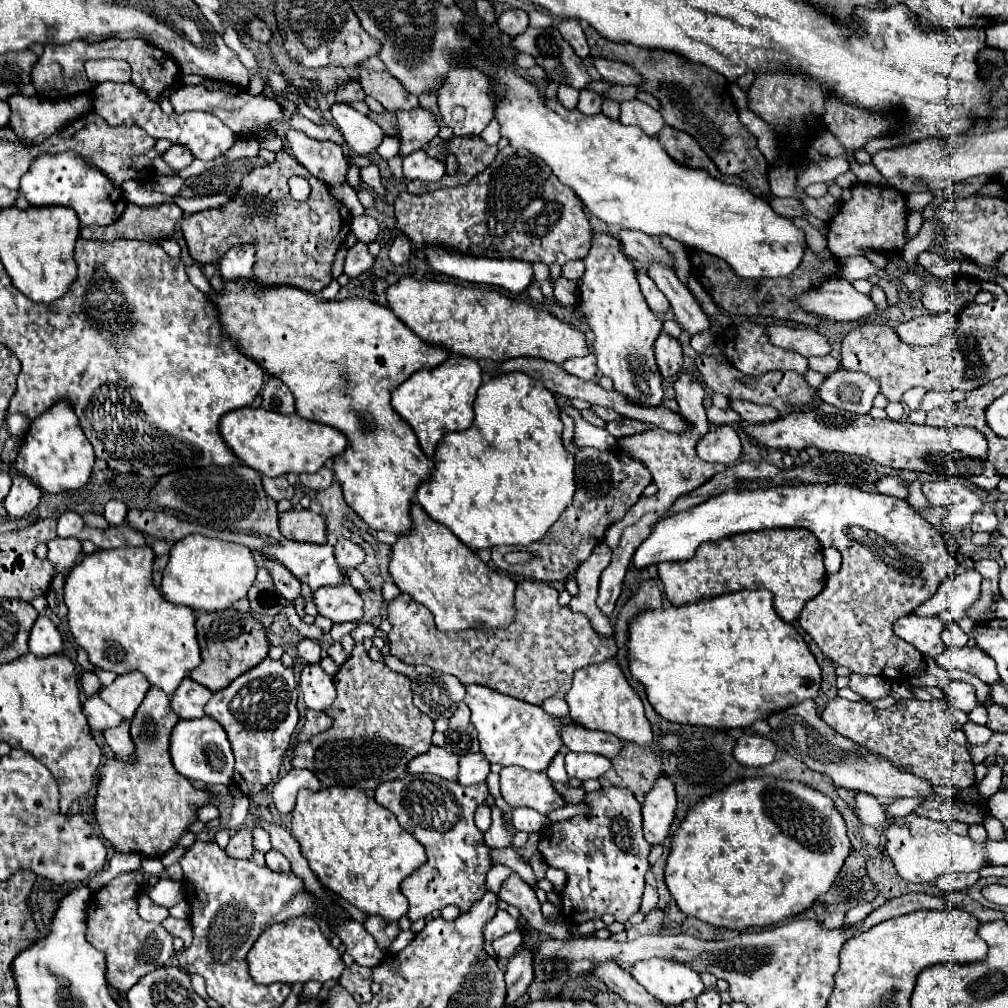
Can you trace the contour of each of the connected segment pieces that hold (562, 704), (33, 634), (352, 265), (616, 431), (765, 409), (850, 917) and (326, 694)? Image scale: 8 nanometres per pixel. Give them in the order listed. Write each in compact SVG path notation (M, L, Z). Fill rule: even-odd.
M548 698L544 700L542 707L550 715L565 717L569 714L568 704L561 698Z
M38 616L32 630L30 630L30 640L28 640L30 652L36 656L50 656L50 654L60 654L64 644L62 636L58 634L54 622L48 616Z
M358 242L356 246L352 246L346 254L346 264L344 264L344 274L348 274L350 278L360 276L362 272L370 270L374 264L374 256L368 252L368 246Z
M620 418L620 420L614 420L614 422L608 422L606 424L606 430L618 440L622 436L630 436L630 434L638 434L638 432L644 432L644 430L652 430L654 426L648 426L644 422L636 422L636 420L630 420L630 418Z
M730 400L730 408L736 410L748 424L770 422L774 418L780 418L780 414L772 406L756 406L748 400Z
M867 902L852 908L847 912L843 925L857 925L858 923L862 922L875 908L876 905L874 904L874 902Z
M306 664L300 672L300 690L304 696L304 704L312 710L328 710L336 698L332 678L318 666Z

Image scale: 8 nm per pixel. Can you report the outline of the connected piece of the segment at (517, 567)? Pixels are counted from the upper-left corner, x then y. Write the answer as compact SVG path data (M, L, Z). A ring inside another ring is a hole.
M562 412L562 424L564 424L564 432L562 432L562 442L566 444L568 450L574 450L576 456L576 494L572 500L572 506L568 506L568 510L564 510L564 514L558 518L558 524L552 526L552 530L548 530L548 534L540 540L534 542L526 548L520 546L508 546L508 548L492 548L492 562L514 576L522 576L528 580L542 580L542 582L554 582L554 580L566 580L572 578L576 568L592 554L592 550L602 542L604 532L610 524L618 522L620 518L624 518L624 514L628 512L628 508L632 504L636 504L636 500L642 496L644 488L652 482L652 474L648 472L648 468L624 454L618 446L612 450L596 450L596 448L584 448L578 450L572 444L574 438L574 422L568 414ZM512 550L524 550L530 552L534 558L526 564L506 564L504 562L504 554L512 552Z

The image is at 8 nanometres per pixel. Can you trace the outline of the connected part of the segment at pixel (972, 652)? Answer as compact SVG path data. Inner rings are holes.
M964 646L964 648L946 648L940 656L934 658L934 662L940 668L946 668L948 672L952 670L964 670L974 676L978 676L986 684L996 684L1000 682L996 674L996 664L988 654L980 652L976 646Z

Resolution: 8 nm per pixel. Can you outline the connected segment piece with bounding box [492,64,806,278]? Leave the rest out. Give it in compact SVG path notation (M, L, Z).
M494 64L494 72L496 72L496 76L498 76L496 80L492 80L492 84L494 84L494 94L496 94L496 116L494 116L494 118L500 122L500 132L502 132L502 136L506 136L514 148L526 148L530 154L536 154L538 158L542 158L542 160L552 168L552 174L554 174L562 184L570 186L570 188L576 192L576 196L582 200L582 204L590 210L590 214L594 214L594 216L600 218L602 222L606 222L606 224L610 224L610 226L620 226L620 228L624 228L624 230L638 230L638 232L644 232L644 234L648 234L648 236L658 236L658 238L660 238L660 236L668 236L668 238L680 242L686 250L696 248L696 250L702 250L702 252L706 252L706 254L712 254L712 256L716 256L716 258L728 262L728 266L730 266L738 276L742 276L742 278L780 278L780 276L792 274L792 272L800 266L800 262L802 262L802 258L804 258L804 250L806 250L804 230L800 230L792 220L778 216L778 214L770 208L770 204L768 204L766 200L754 196L754 194L752 194L750 190L746 190L746 188L740 188L740 186L734 186L734 184L724 184L724 182L712 178L706 170L692 170L692 168L688 168L688 166L680 166L678 162L672 162L672 158L668 158L668 152L662 150L660 142L658 142L656 138L652 138L652 136L646 136L646 134L644 134L642 130L638 130L636 126L624 126L624 124L620 124L620 122L616 122L616 120L610 120L610 118L604 116L604 114L598 114L598 116L584 116L584 114L580 114L578 110L572 110L572 112L566 110L558 100L548 100L548 98L544 98L544 96L538 92L538 88L536 88L534 84L530 84L530 82L524 80L524 78L518 78L518 76L514 74L512 66L506 66L506 64L498 64L498 66L496 66L496 64Z

